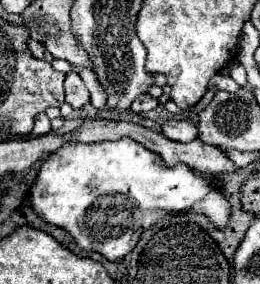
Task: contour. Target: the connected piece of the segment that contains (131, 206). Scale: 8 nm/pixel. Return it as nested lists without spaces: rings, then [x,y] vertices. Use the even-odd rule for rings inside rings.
[[[132,139],[106,141],[106,143],[70,143],[54,151],[40,167],[34,185],[28,191],[30,207],[46,223],[66,229],[78,247],[84,251],[96,251],[108,261],[118,261],[126,257],[138,243],[144,229],[150,229],[160,217],[174,213],[204,213],[214,225],[224,227],[230,217],[230,203],[206,177],[190,171],[186,165],[168,167],[160,155],[144,149],[144,145]]]

